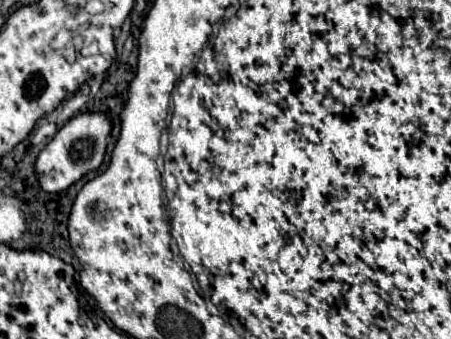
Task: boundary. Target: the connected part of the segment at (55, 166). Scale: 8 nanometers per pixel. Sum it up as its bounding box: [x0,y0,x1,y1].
[34,112,112,192]

